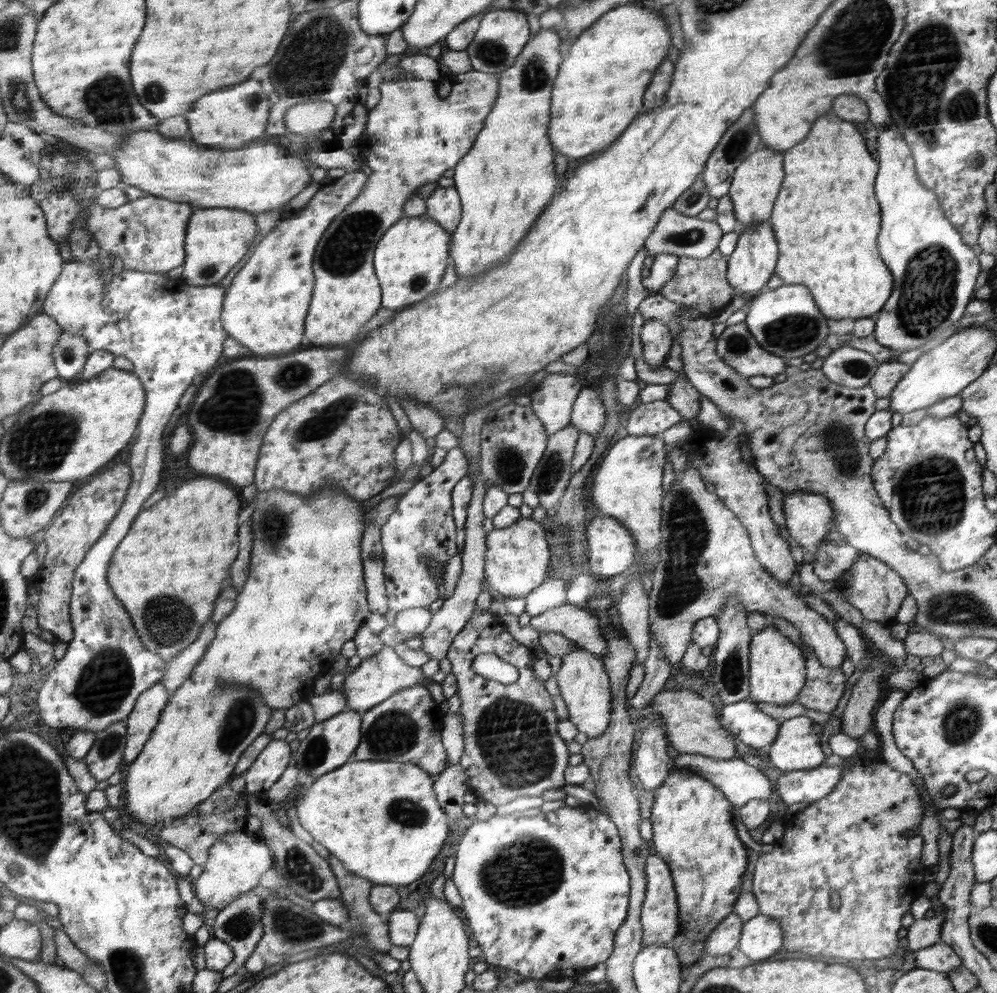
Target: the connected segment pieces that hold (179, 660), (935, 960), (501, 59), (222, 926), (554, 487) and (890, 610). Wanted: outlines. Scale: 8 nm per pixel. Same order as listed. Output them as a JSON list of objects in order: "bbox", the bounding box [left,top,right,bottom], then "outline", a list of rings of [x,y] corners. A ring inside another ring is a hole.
[{"bbox":[163,620,218,695],"outline":[[[212,620],[212,622],[206,624],[206,630],[202,632],[198,642],[194,642],[192,646],[186,648],[182,654],[169,662],[163,683],[167,686],[171,695],[178,692],[178,688],[190,678],[190,674],[200,664],[200,660],[206,656],[210,644],[216,640],[216,634],[218,634],[218,624]]]},{"bbox":[914,941,961,975],"outline":[[[942,941],[914,951],[914,958],[916,967],[934,970],[945,975],[961,966],[961,960],[952,947]]]},{"bbox":[466,9,530,74],"outline":[[[493,9],[481,18],[472,43],[466,48],[473,70],[488,74],[500,74],[515,64],[516,58],[523,52],[526,42],[530,40],[528,20],[522,12],[514,10]]]},{"bbox":[214,891,262,977],"outline":[[[248,891],[235,902],[219,910],[215,919],[214,936],[231,944],[236,953],[236,960],[223,972],[225,977],[234,976],[244,966],[262,938],[262,900],[262,897]]]},{"bbox":[531,424,579,510],"outline":[[[572,424],[548,437],[548,447],[531,478],[540,507],[549,510],[559,505],[573,474],[575,446],[579,429]]]},{"bbox":[835,553,910,626],"outline":[[[865,553],[856,558],[856,562],[848,568],[847,572],[850,575],[847,581],[842,576],[835,580],[844,598],[859,610],[865,620],[888,626],[894,625],[897,622],[896,616],[900,604],[906,595],[910,594],[907,583],[900,573],[882,560],[877,560],[874,556]]]}]

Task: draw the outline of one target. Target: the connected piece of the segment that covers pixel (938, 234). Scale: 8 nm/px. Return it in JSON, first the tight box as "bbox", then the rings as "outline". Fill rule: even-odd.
{"bbox":[873,127,980,350],"outline":[[[882,127],[878,134],[878,160],[880,160],[880,180],[876,180],[876,196],[880,196],[881,229],[880,256],[894,278],[894,290],[884,312],[880,312],[873,332],[874,338],[890,349],[914,350],[934,340],[964,314],[966,304],[974,292],[976,278],[980,276],[978,258],[972,247],[963,240],[955,225],[943,213],[943,207],[935,192],[920,184],[915,171],[915,162],[903,136],[892,127]]]}

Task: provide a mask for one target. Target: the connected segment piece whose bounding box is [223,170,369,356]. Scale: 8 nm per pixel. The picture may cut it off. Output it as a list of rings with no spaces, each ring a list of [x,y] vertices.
[[[363,171],[345,173],[320,186],[298,214],[282,219],[255,248],[250,259],[228,288],[223,310],[227,332],[258,356],[274,356],[294,352],[304,336],[304,318],[315,285],[313,258],[318,241],[331,223],[355,202],[369,176]]]

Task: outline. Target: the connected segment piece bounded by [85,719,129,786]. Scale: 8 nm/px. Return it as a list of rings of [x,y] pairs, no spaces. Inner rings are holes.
[[[129,720],[113,724],[97,733],[97,739],[90,755],[85,759],[90,765],[91,774],[96,776],[102,786],[110,776],[120,771],[122,760],[129,743]]]

